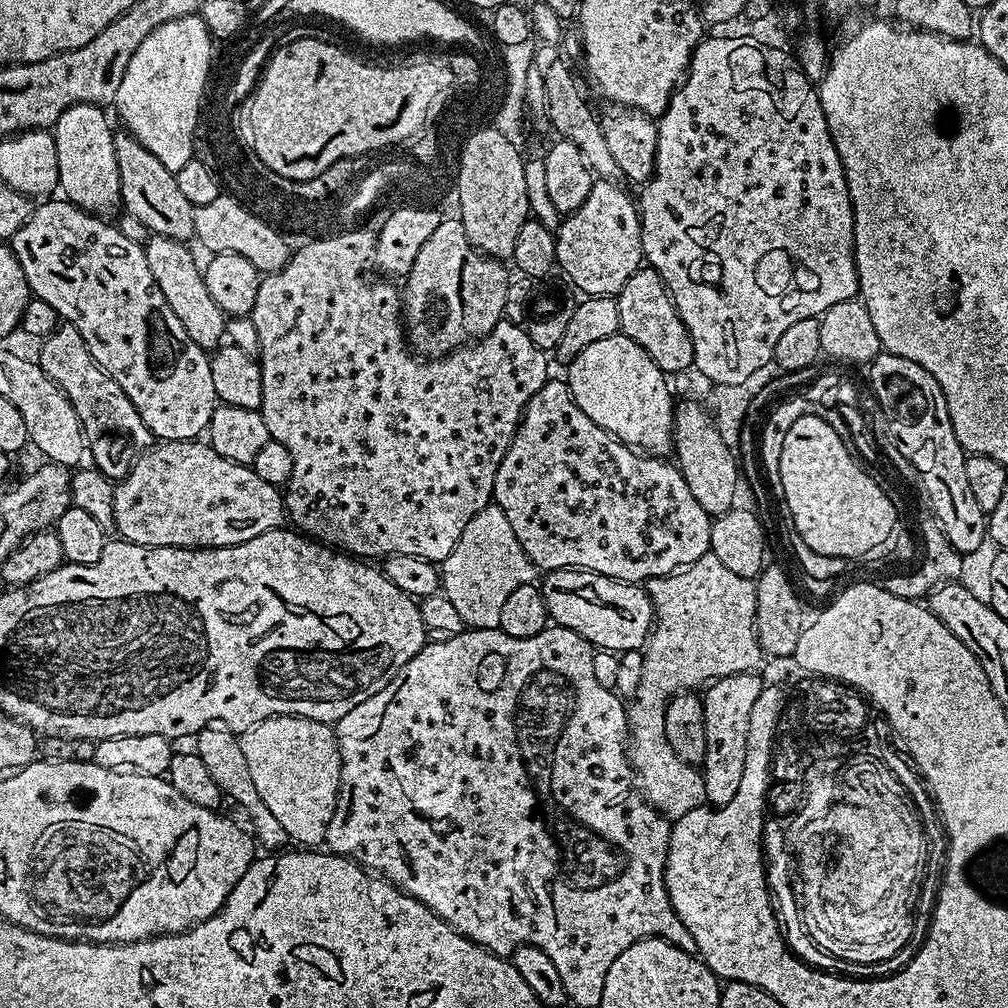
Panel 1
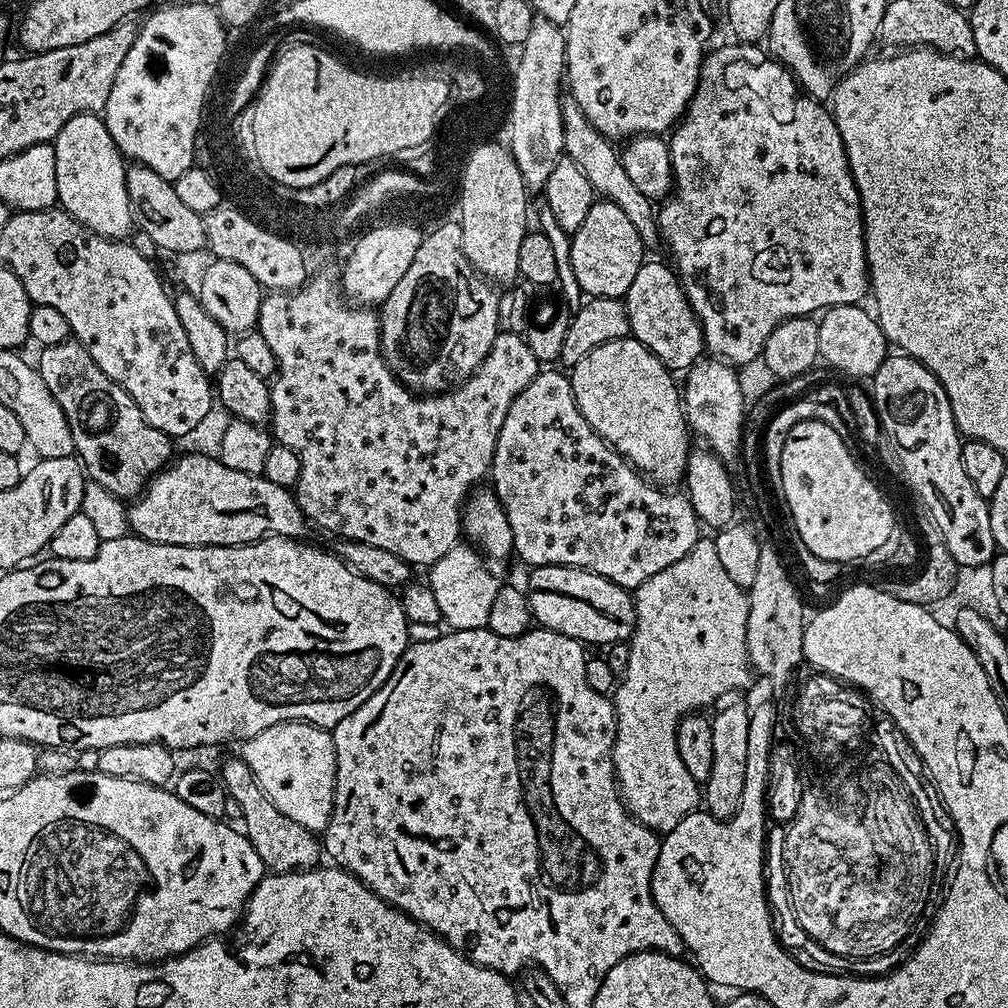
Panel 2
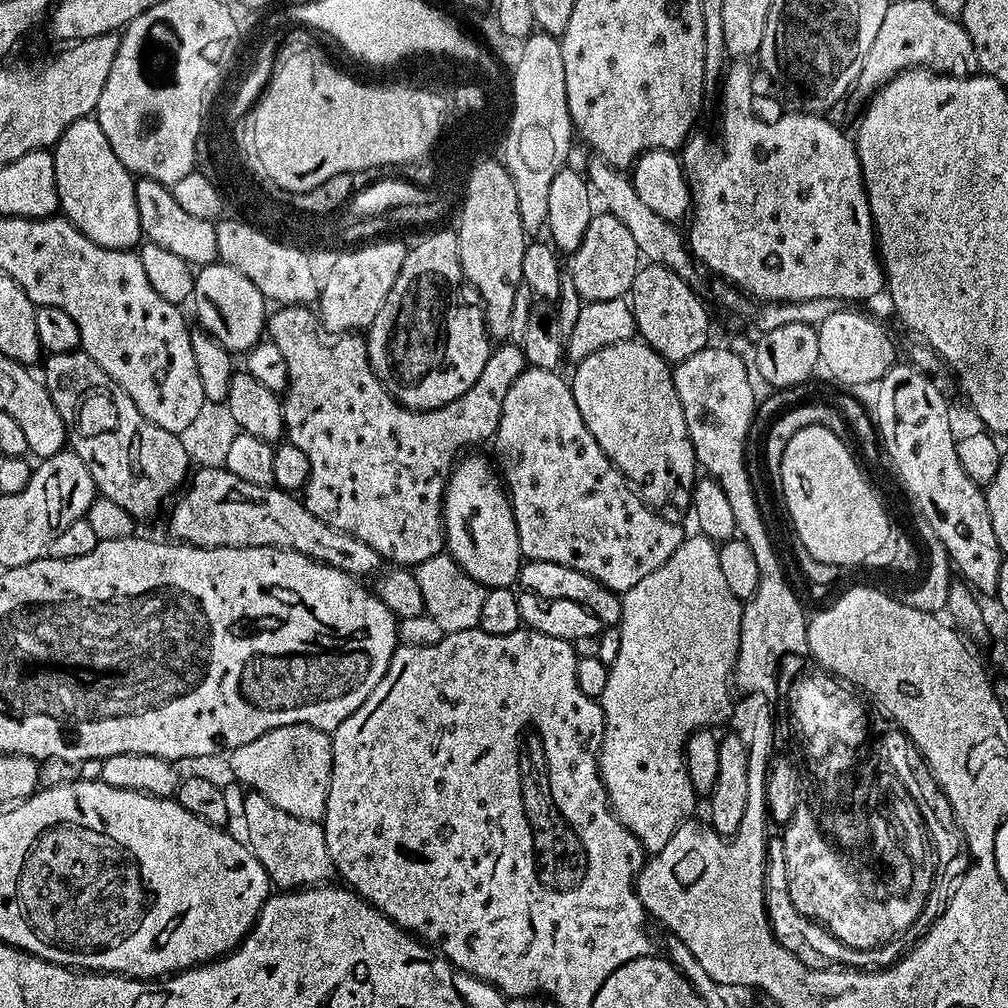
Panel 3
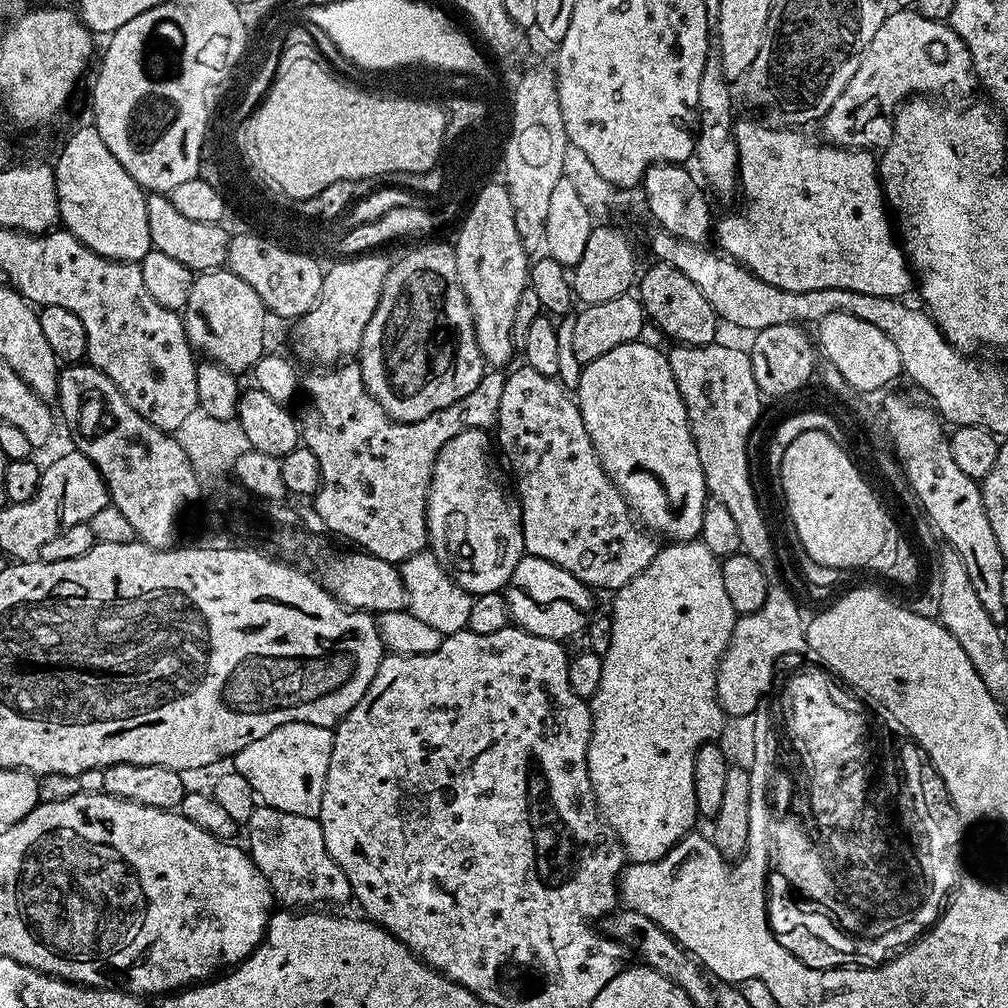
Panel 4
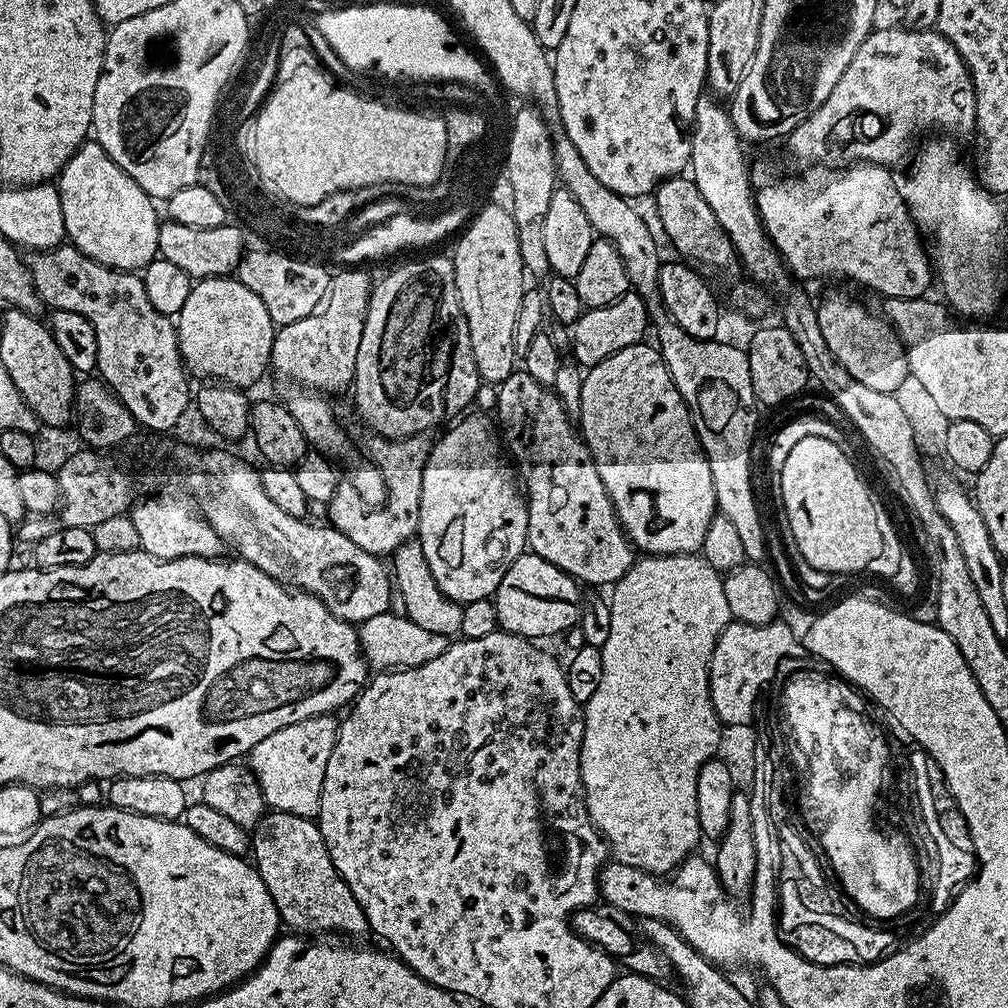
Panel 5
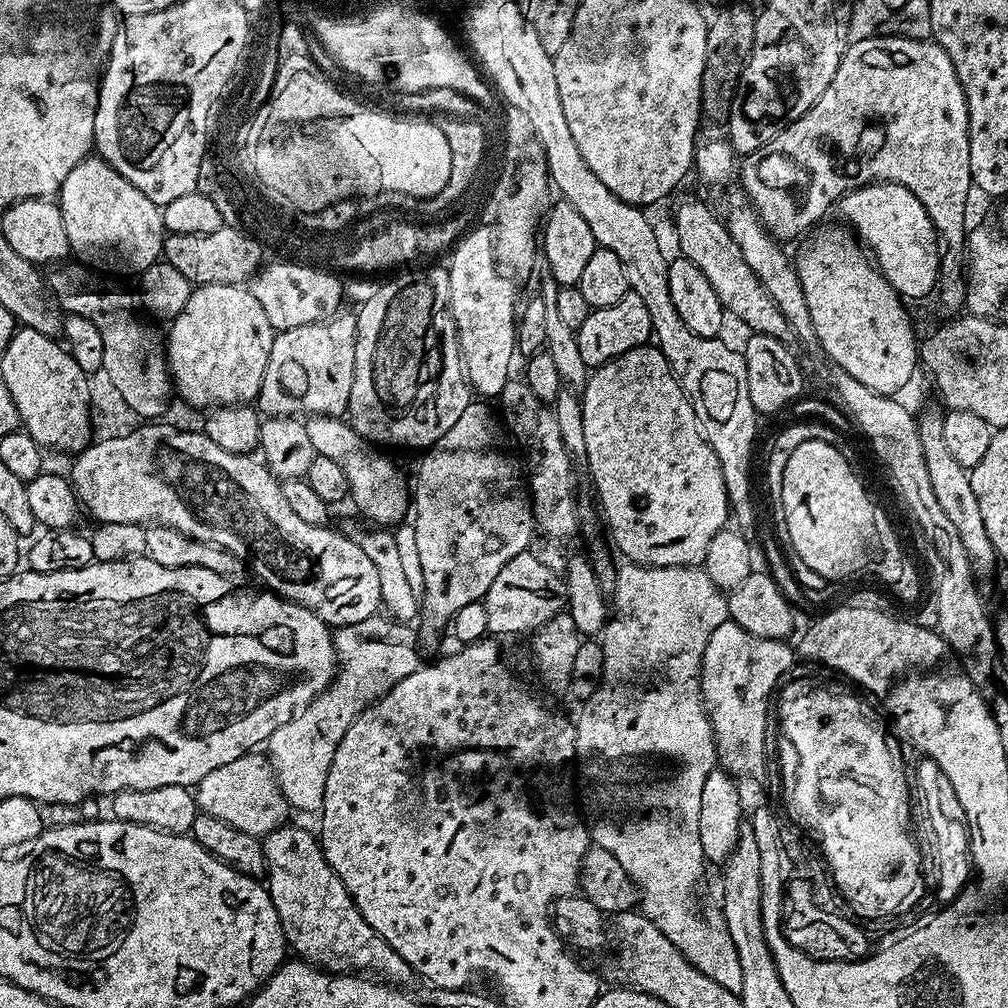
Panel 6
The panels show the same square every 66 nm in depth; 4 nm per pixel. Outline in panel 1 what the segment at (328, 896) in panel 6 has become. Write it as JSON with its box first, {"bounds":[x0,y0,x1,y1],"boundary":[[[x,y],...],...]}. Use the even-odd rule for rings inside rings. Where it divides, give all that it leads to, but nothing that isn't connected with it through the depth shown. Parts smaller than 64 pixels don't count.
{"bounds":[194,726,290,850],"boundary":[[[209,726],[196,733],[194,743],[196,743],[194,745],[196,755],[202,758],[202,762],[206,762],[206,767],[214,777],[214,782],[218,782],[221,793],[225,797],[232,796],[233,802],[238,807],[248,811],[248,820],[252,823],[250,832],[257,845],[264,850],[283,849],[290,839],[286,830],[282,830],[278,818],[274,818],[274,814],[270,814],[270,810],[266,810],[266,802],[262,802],[258,790],[254,790],[254,782],[250,778],[250,770],[246,766],[246,754],[242,754],[240,736],[220,726]]]}

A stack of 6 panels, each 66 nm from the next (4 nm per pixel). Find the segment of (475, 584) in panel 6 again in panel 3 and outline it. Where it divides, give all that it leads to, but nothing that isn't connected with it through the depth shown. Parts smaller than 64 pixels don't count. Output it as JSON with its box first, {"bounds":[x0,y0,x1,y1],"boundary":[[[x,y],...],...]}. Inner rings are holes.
{"bounds":[444,456,522,588],"boundary":[[[480,456],[463,457],[444,489],[444,537],[449,556],[468,576],[489,588],[511,587],[518,577],[522,557],[511,499],[501,477]]]}

